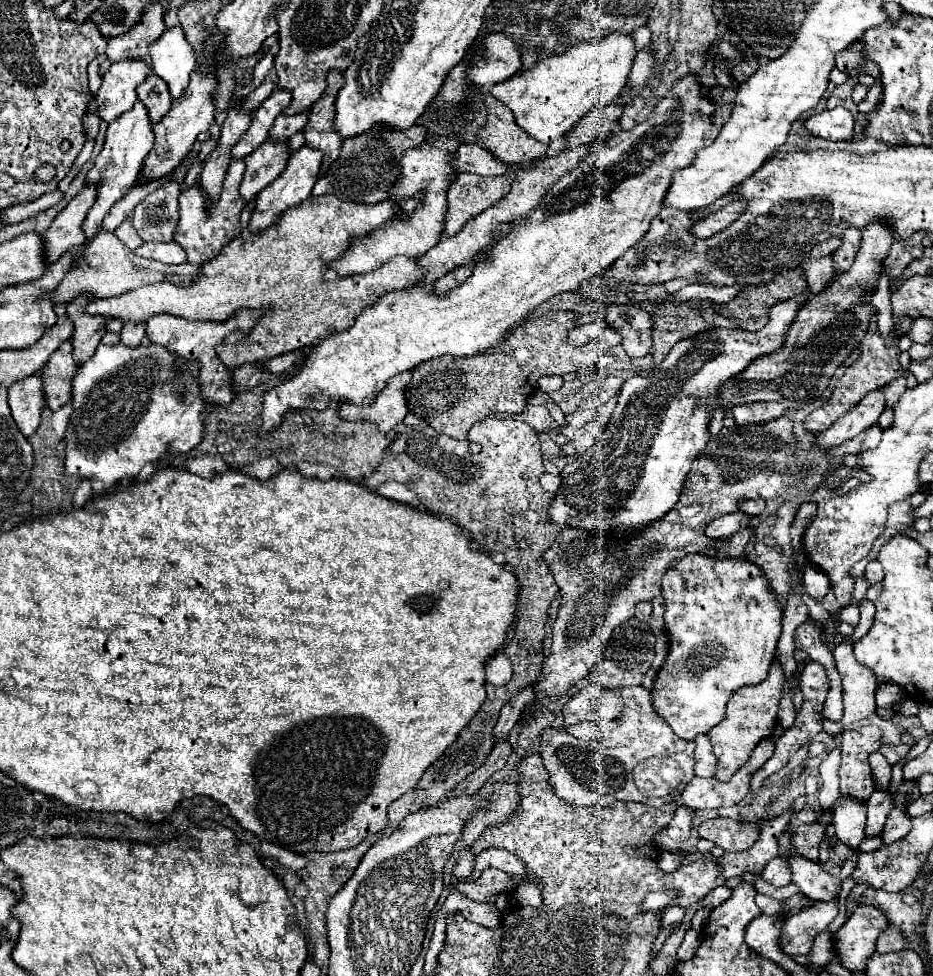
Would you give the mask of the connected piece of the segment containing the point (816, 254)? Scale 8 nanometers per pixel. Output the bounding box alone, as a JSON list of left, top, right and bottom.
[808,237,841,259]

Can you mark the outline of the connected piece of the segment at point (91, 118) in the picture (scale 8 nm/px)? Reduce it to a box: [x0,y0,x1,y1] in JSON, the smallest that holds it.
[83,112,99,139]

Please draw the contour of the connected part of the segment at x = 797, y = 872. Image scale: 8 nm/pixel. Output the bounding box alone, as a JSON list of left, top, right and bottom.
[787,855,857,901]

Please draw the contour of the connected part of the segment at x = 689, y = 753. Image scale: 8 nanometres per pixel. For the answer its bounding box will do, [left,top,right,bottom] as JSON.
[541,685,693,807]

